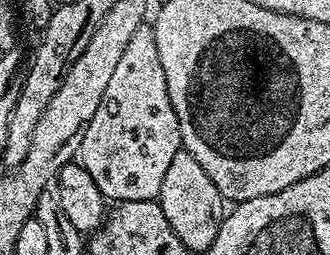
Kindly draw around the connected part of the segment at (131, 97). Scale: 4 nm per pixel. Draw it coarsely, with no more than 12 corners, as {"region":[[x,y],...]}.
{"region":[[154,28],[132,33],[82,138],[107,200],[157,200],[183,150]]}

